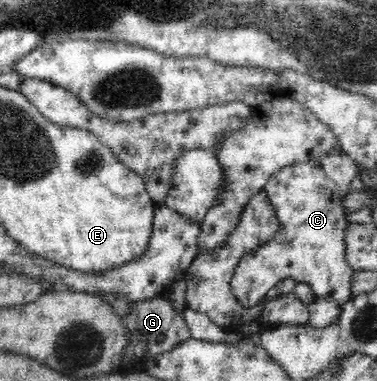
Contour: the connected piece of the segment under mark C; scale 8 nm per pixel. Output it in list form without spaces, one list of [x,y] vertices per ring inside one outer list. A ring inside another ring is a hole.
[[[342,148],[333,150],[326,156],[307,160],[306,162],[286,166],[276,172],[268,183],[269,200],[275,208],[279,220],[278,234],[274,240],[261,244],[256,250],[241,258],[231,280],[231,291],[244,307],[255,307],[280,280],[293,279],[310,285],[318,298],[327,298],[336,304],[346,304],[353,298],[351,276],[354,270],[346,262],[346,228],[352,223],[344,216],[344,200],[351,193],[352,180],[359,173],[356,161]]]

